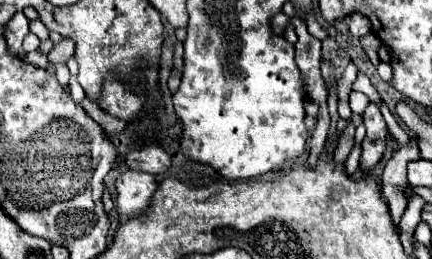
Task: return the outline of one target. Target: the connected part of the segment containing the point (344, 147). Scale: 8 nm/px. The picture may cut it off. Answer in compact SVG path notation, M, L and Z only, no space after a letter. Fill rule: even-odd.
M348 120L348 126L336 146L336 164L346 164L346 158L352 152L352 148L354 148L354 124Z

